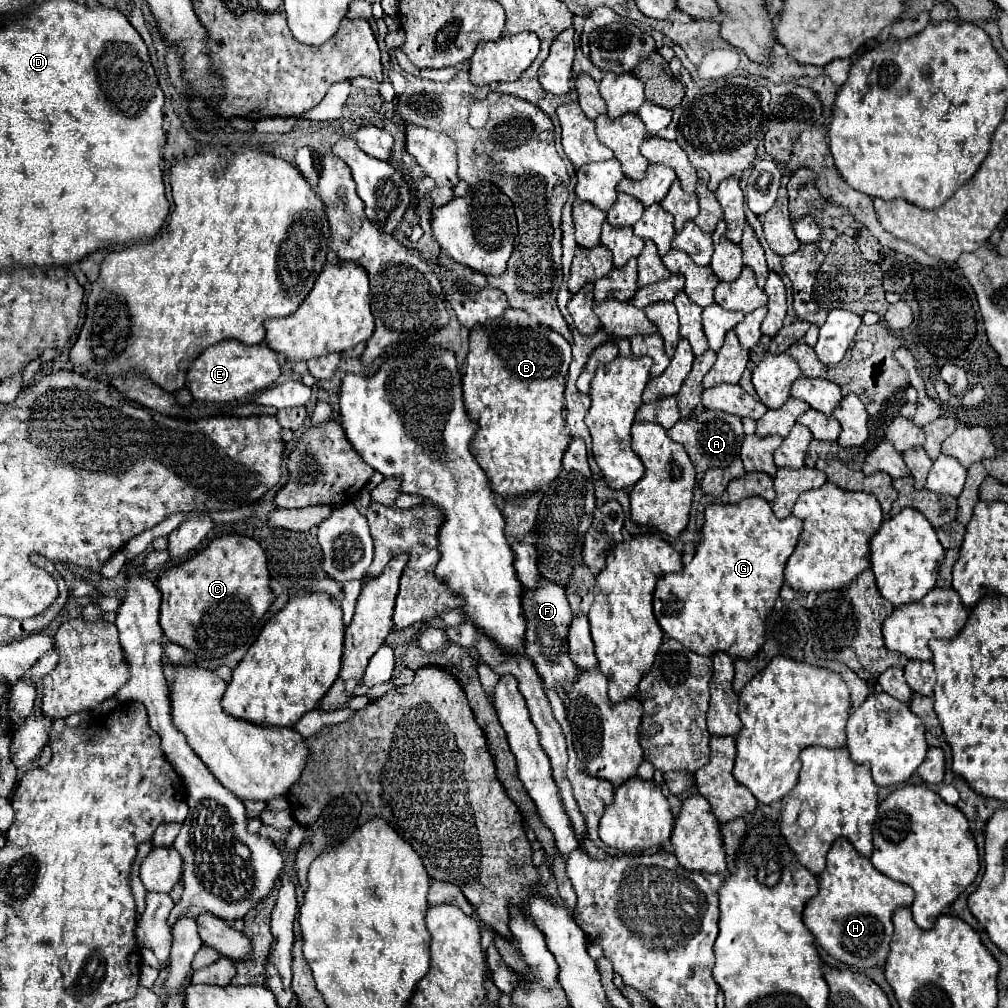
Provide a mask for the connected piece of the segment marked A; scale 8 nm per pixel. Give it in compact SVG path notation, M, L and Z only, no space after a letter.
M706 409L694 419L680 419L672 429L668 429L670 439L684 445L684 449L690 455L690 461L698 475L712 467L728 467L738 455L740 455L740 443L744 437L740 417L724 413L724 411L712 411Z

